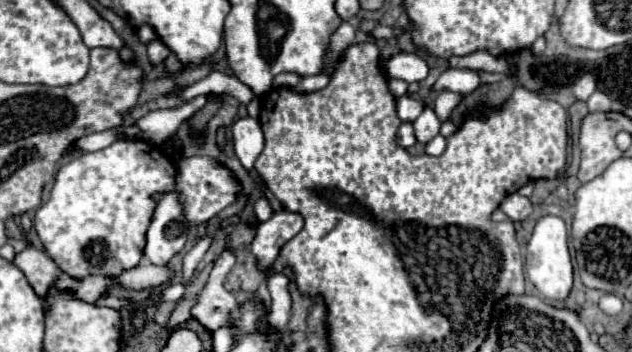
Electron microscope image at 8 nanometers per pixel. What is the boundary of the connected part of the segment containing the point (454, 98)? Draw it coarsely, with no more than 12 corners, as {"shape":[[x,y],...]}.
{"shape":[[441,91],[435,101],[435,113],[449,121],[451,111],[459,105],[461,95]]}

